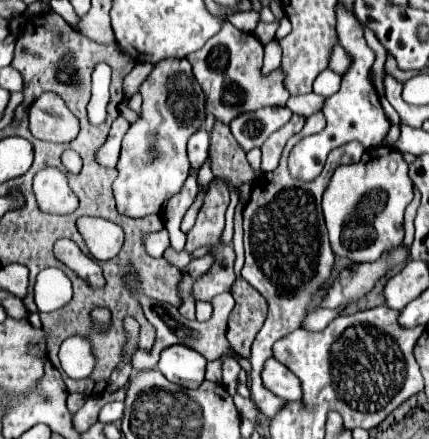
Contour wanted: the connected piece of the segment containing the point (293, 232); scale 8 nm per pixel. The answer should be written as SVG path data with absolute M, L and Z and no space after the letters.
M321 112L309 116L305 120L305 126L301 132L293 134L287 140L287 146L283 150L279 166L269 172L261 174L253 182L253 192L249 196L249 202L243 210L245 218L245 266L243 266L243 278L267 300L269 312L263 328L255 336L255 342L251 346L251 394L259 410L273 418L275 412L283 406L283 400L277 398L273 392L269 392L261 382L261 368L267 358L271 358L271 346L283 338L285 334L297 330L311 306L313 294L317 288L329 278L335 256L329 246L327 228L323 222L321 212L321 196L327 188L333 172L341 164L353 164L359 162L363 154L363 146L357 142L349 142L341 148L335 148L327 156L327 164L323 172L311 180L303 182L289 174L287 170L287 156L295 142L299 142L303 136L321 132L325 128L325 118Z

